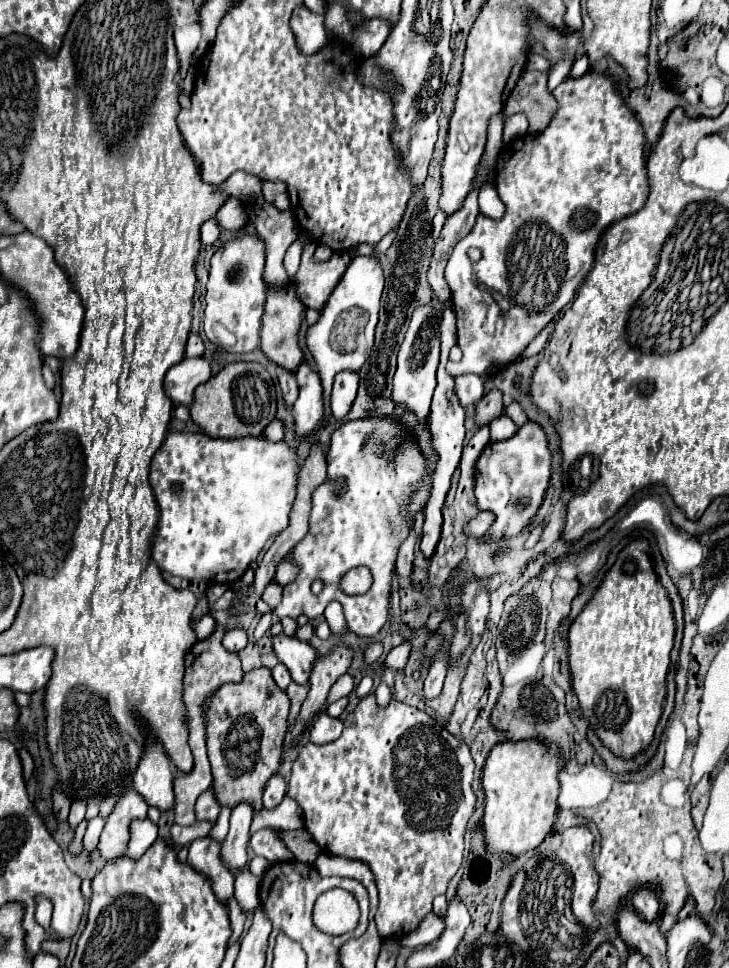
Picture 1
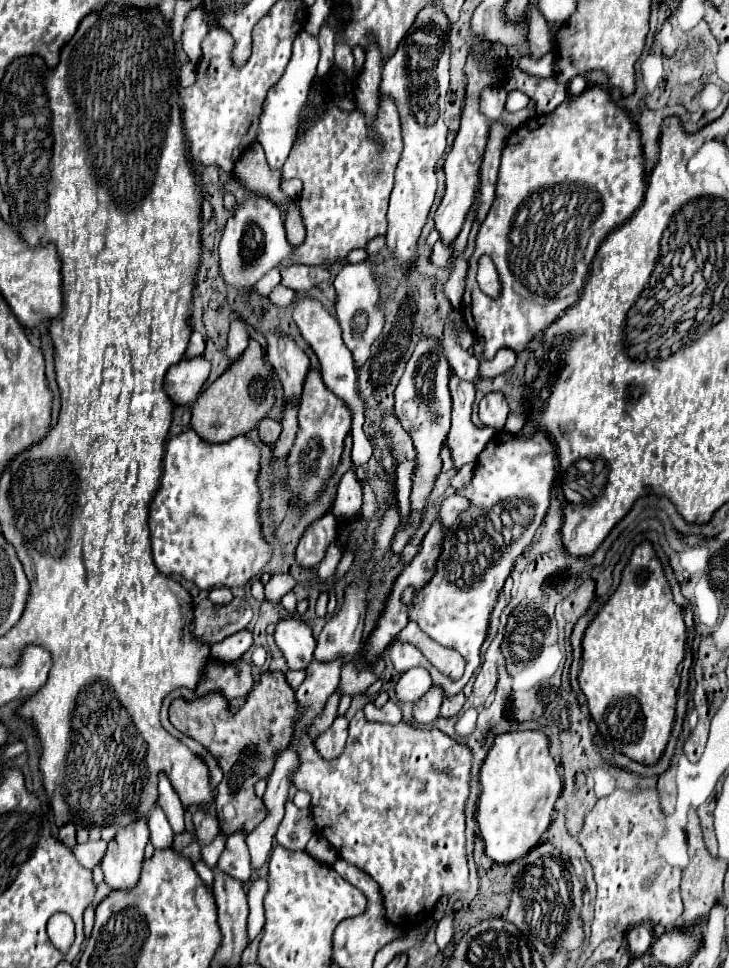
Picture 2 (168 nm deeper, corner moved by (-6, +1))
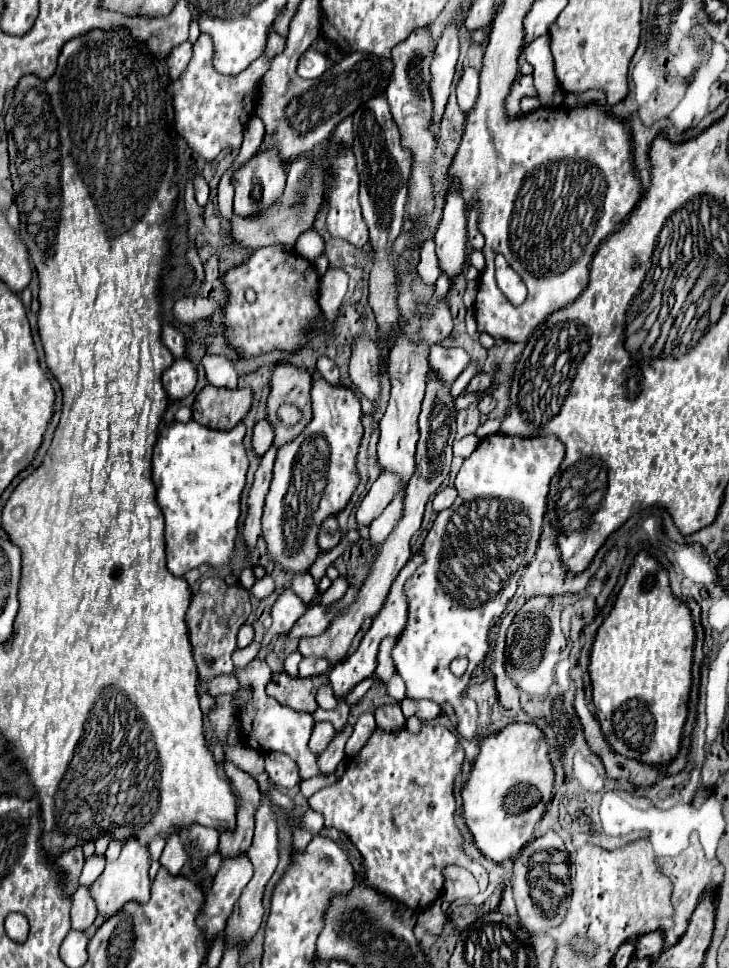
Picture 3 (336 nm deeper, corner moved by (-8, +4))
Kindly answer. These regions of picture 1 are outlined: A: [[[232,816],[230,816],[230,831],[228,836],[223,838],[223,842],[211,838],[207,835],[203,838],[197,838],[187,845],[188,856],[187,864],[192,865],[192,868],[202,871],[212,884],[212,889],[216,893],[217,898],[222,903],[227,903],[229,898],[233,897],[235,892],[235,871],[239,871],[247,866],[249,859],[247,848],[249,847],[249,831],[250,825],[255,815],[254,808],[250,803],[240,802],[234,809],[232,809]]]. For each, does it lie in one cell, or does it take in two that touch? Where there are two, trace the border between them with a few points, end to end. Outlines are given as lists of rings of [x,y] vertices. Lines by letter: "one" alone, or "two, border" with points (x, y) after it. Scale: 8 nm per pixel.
A: two, border (221, 842), (221, 858), (234, 871)

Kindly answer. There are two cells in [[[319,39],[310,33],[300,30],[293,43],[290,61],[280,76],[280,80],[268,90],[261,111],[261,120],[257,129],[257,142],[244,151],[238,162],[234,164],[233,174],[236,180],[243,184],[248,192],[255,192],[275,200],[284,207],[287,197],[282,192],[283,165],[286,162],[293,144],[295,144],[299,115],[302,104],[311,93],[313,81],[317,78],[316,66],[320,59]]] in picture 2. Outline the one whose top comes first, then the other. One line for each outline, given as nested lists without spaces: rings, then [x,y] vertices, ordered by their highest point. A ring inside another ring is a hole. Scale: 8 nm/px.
[[[300,30],[293,43],[293,50],[290,61],[280,76],[280,80],[268,90],[261,111],[261,120],[257,129],[257,142],[260,142],[270,168],[281,170],[286,159],[291,153],[293,144],[295,144],[297,129],[299,125],[299,115],[302,104],[311,93],[313,81],[317,78],[316,66],[320,59],[319,39],[312,37],[310,33]]]
[[[260,142],[253,143],[234,164],[234,178],[243,184],[248,192],[255,192],[275,200],[284,207],[287,197],[282,192],[283,170],[270,168],[264,148]]]

